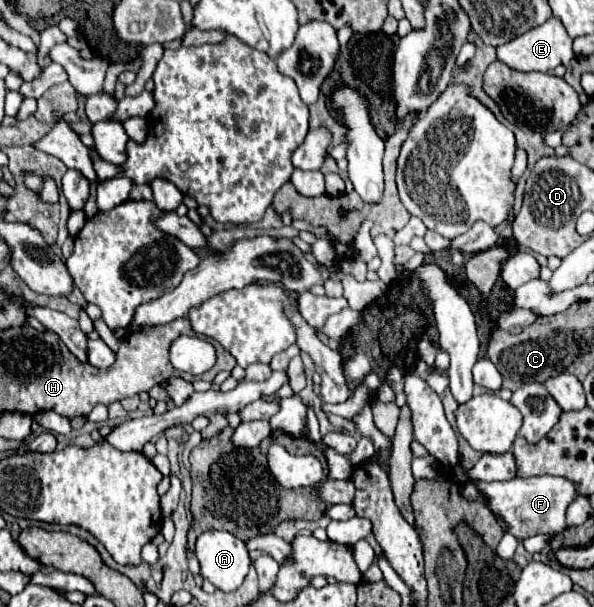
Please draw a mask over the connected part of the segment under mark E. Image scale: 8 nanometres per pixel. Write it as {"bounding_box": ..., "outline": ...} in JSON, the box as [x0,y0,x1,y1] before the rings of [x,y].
{"bounding_box":[496,17,574,73],"outline":[[[556,17],[548,19],[544,25],[534,27],[530,31],[526,31],[524,35],[518,35],[516,39],[500,45],[496,51],[498,51],[498,61],[502,61],[508,67],[512,67],[516,71],[522,71],[522,73],[552,71],[558,65],[568,65],[572,61],[572,57],[574,57],[572,37],[566,33],[562,21],[556,19]]]}

